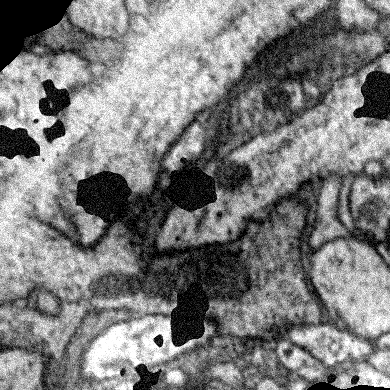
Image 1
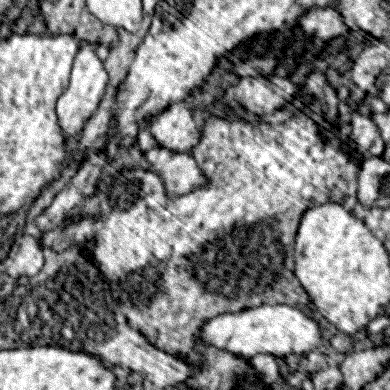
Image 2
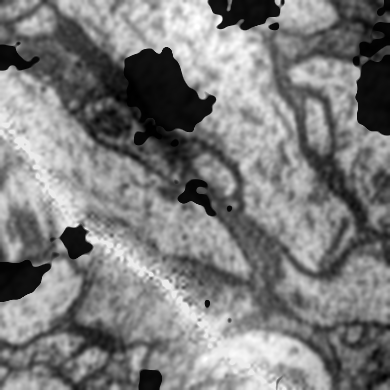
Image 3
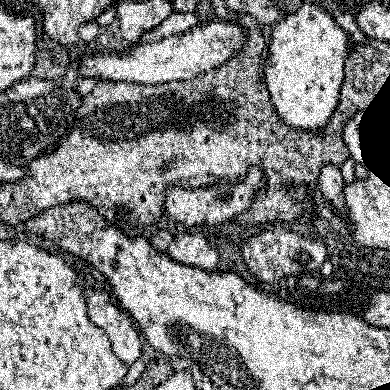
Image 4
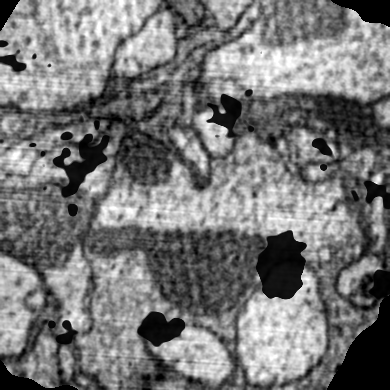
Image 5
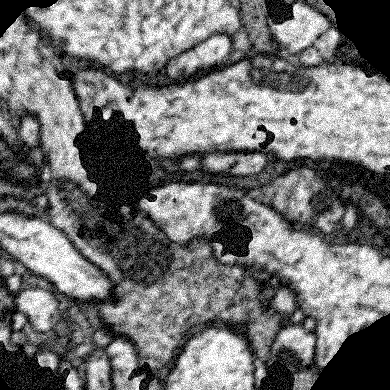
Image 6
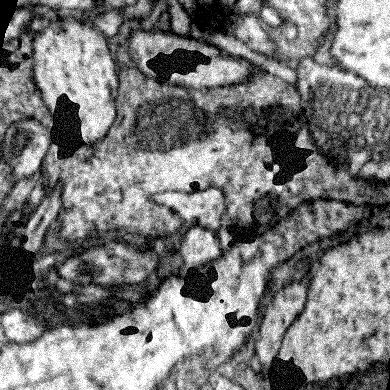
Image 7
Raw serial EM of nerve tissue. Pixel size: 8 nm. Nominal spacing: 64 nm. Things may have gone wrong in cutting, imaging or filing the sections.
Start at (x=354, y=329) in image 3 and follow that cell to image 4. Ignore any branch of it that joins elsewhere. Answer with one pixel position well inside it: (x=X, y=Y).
(x=4, y=172)

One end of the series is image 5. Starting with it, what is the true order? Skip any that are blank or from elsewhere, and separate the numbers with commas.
5, 2, 7, 4, 6, 1, 3

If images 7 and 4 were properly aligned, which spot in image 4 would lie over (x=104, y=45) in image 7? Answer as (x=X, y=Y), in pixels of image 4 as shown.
(x=274, y=34)

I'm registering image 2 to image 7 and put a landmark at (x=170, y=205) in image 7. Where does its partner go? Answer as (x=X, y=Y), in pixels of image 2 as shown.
(x=216, y=174)

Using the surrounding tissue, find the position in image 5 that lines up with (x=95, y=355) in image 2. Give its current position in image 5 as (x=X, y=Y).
(x=30, y=277)

